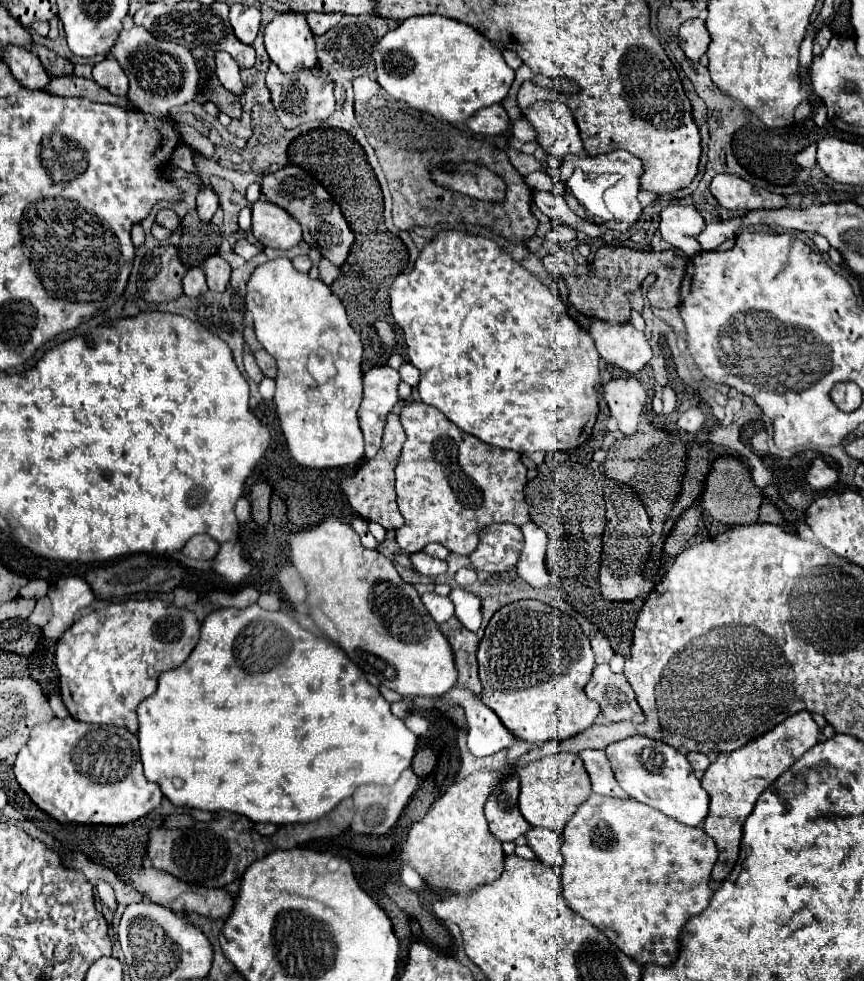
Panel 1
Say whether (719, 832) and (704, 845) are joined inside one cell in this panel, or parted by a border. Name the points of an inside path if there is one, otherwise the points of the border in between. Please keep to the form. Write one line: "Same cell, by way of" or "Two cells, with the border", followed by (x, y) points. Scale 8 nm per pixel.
Two cells, with the border (701, 827), (715, 841), (719, 852), (717, 862), (711, 871), (711, 880)

